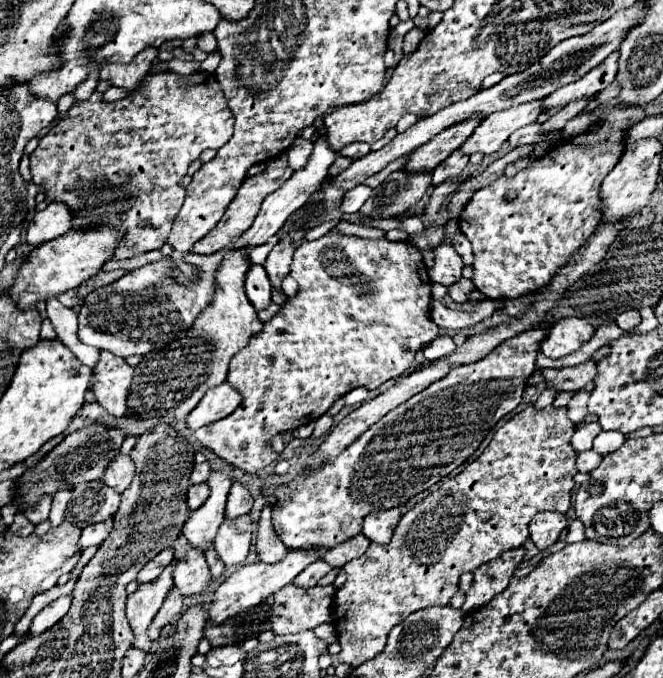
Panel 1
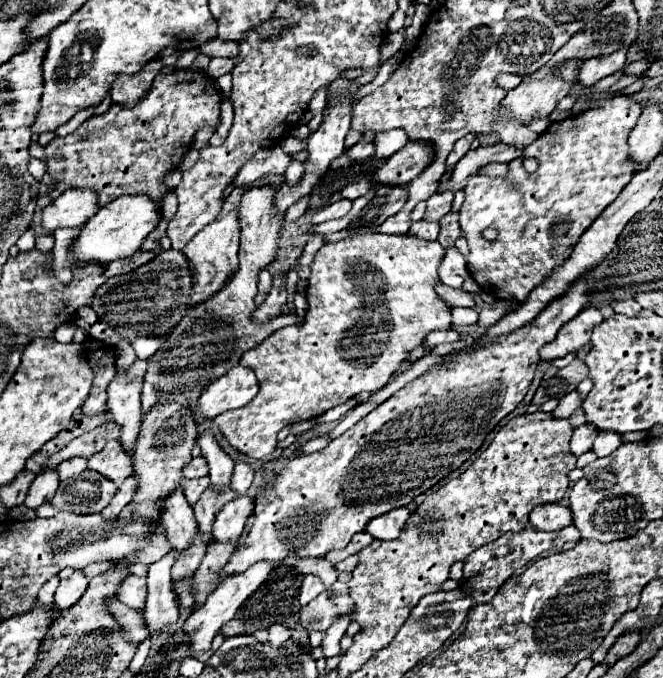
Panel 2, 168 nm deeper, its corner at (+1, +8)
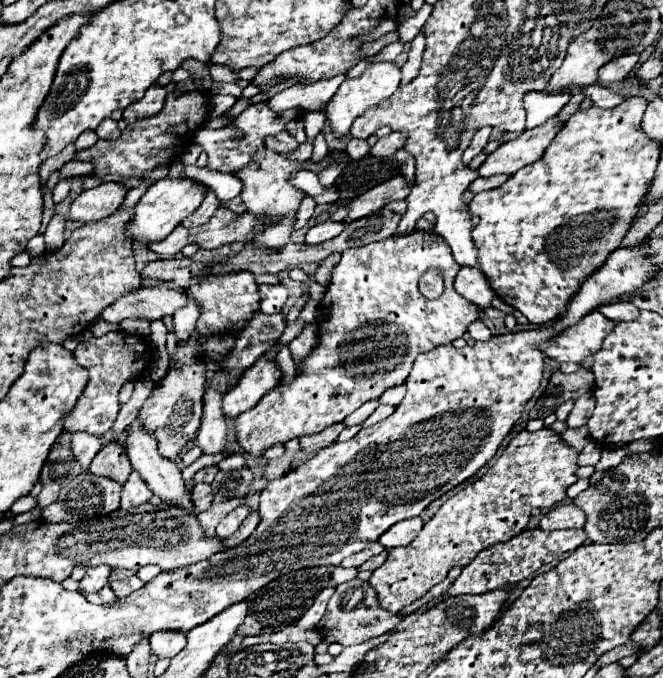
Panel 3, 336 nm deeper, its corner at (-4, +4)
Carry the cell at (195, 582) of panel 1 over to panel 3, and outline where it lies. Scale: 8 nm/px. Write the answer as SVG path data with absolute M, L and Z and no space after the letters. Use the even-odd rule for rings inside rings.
M135 419L135 421L131 423L131 427L127 429L127 433L129 433L129 437L127 437L125 449L127 449L129 461L131 461L133 469L141 473L141 477L145 479L145 483L149 485L149 489L151 489L157 497L161 497L163 501L167 501L167 503L171 503L171 505L179 505L179 507L185 509L185 511L195 511L195 507L193 507L193 503L191 503L191 495L187 493L185 483L183 483L183 479L181 479L181 465L179 465L177 461L169 461L167 457L161 457L161 453L159 453L159 449L157 449L157 441L155 441L149 433L145 433L145 429L143 429L143 425L141 425L139 419Z

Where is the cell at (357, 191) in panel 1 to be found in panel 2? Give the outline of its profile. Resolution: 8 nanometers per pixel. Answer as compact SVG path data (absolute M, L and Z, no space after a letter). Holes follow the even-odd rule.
M340 199L324 209L320 209L314 217L312 217L312 223L322 223L322 221L328 221L328 219L338 219L342 215L346 215L352 207L352 201L350 199Z

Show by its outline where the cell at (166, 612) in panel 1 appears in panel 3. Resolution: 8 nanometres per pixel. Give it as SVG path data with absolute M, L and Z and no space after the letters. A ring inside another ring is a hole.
M235 497L235 499L229 499L229 501L225 501L225 503L213 505L211 509L203 511L203 513L199 515L199 521L201 521L205 533L207 533L207 535L209 535L209 533L215 535L215 527L217 527L217 523L219 523L231 509L235 509L235 507L241 505L241 503L247 503L247 497L243 497L243 499Z

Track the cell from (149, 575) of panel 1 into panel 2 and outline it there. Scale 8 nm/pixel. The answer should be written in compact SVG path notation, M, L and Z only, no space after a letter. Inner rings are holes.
M172 551L148 567L148 599L144 617L148 619L146 623L152 633L158 633L162 625L170 625L178 619L176 593L170 581L170 569L174 561L176 553Z

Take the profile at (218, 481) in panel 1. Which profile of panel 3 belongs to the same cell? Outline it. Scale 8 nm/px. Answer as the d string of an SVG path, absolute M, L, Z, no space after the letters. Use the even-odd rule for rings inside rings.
M209 383L205 385L203 417L201 417L201 427L195 439L195 443L203 449L203 453L221 453L225 447L227 425L225 425L225 415L221 409L221 397L223 397L223 391L211 387Z

